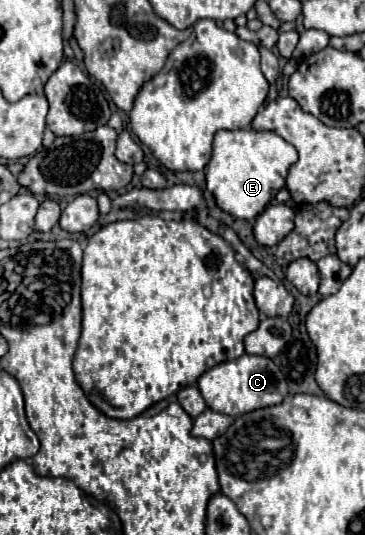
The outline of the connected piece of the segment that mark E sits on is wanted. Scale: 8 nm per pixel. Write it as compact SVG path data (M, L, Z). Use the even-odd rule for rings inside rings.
M218 130L214 136L214 152L208 162L206 186L214 194L216 204L234 218L252 220L264 212L270 200L286 186L290 166L298 160L296 148L268 130Z

